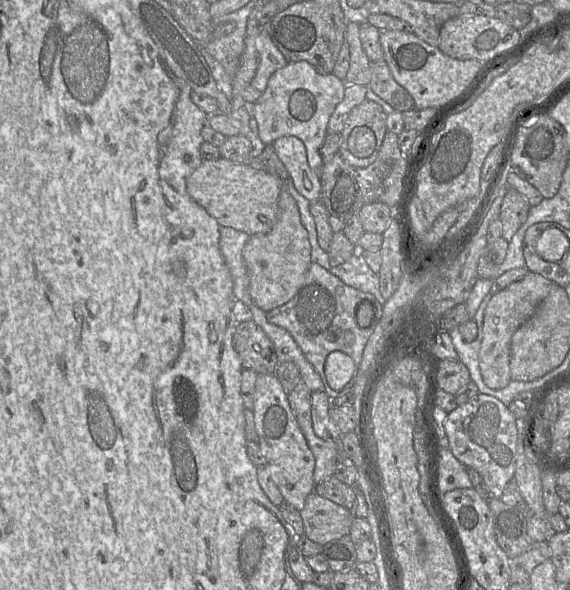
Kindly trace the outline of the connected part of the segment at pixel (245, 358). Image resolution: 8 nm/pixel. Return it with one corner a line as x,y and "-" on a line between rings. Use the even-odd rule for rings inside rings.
254,321
236,324
232,345
243,369
251,369
258,375
274,374
278,364
274,345

